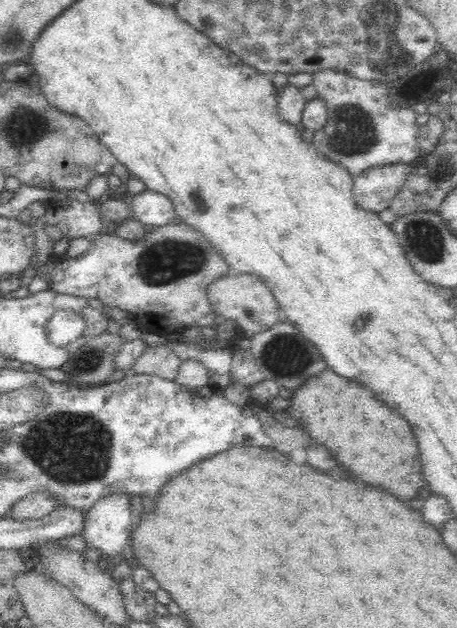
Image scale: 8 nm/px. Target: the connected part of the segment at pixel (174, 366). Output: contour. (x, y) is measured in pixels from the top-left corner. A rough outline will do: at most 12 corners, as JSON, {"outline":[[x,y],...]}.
{"outline":[[149,346],[125,370],[173,382],[183,360],[167,346]]}

